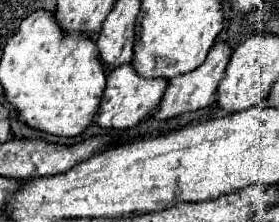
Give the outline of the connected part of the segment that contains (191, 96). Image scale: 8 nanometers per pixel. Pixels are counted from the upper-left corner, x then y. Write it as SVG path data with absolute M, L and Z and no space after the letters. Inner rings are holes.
M217 41L207 59L203 61L203 65L199 65L199 69L195 71L189 71L187 75L177 75L175 79L169 79L169 85L167 85L167 91L159 103L159 109L155 113L157 119L169 119L169 117L175 117L179 113L185 113L185 111L195 111L195 109L201 109L201 107L207 107L211 105L215 99L217 99L217 85L219 81L223 79L225 75L225 69L227 69L227 63L231 59L231 45L227 41Z

